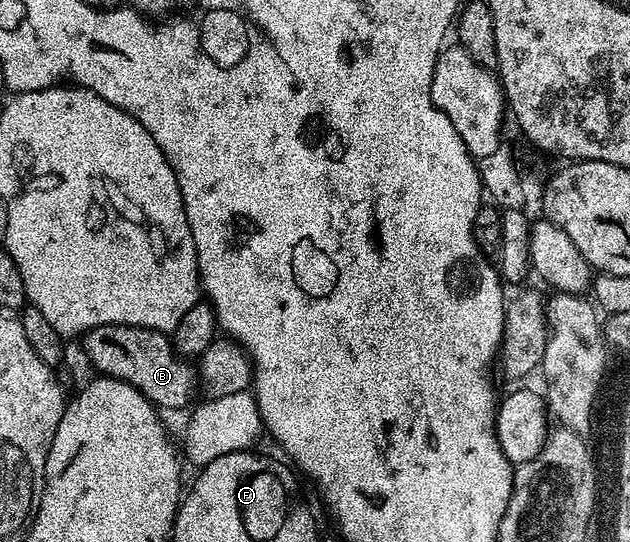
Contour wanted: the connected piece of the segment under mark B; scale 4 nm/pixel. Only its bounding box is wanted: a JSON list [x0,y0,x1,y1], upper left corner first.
[79,325,199,410]

